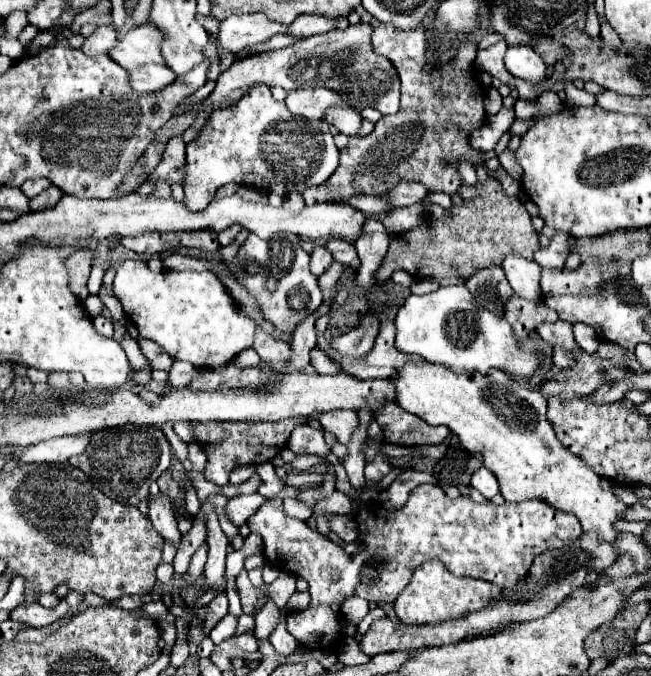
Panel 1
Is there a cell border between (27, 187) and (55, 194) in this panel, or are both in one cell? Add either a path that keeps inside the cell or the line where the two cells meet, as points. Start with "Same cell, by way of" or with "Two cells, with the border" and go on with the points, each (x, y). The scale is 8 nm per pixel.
Two cells, with the border (30, 200), (33, 199), (33, 197), (39, 195), (39, 193), (45, 191), (45, 189), (48, 189), (52, 185)

